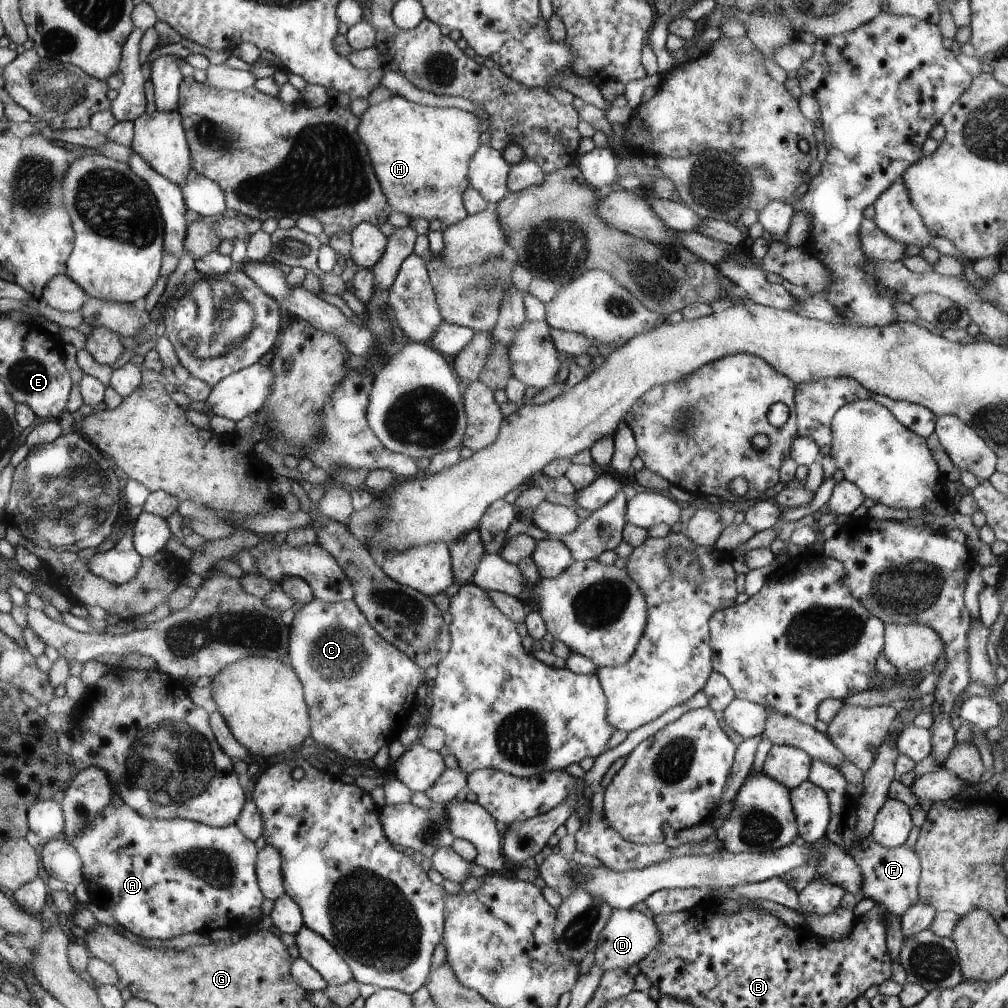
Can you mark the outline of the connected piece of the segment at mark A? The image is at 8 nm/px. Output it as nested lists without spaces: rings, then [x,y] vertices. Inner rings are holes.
[[[120,804],[120,806],[109,805],[92,822],[87,823],[84,832],[76,834],[74,838],[70,838],[69,842],[80,854],[83,883],[88,888],[91,902],[106,910],[108,914],[112,914],[118,924],[127,931],[130,931],[134,936],[138,936],[138,938],[166,940],[189,933],[208,935],[217,928],[226,928],[232,932],[239,930],[240,932],[248,933],[253,929],[259,928],[261,924],[260,904],[264,902],[266,897],[259,888],[259,882],[256,882],[258,874],[254,872],[254,862],[256,862],[258,848],[256,848],[254,842],[250,842],[240,832],[236,824],[216,828],[187,819],[150,820],[150,818],[142,816],[142,814],[136,812],[136,809],[130,808],[126,804]]]

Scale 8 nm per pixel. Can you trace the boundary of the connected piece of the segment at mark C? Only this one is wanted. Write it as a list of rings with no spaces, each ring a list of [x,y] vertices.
[[[314,598],[306,606],[295,609],[295,618],[289,629],[290,639],[288,640],[287,653],[290,657],[290,666],[295,669],[295,672],[300,672],[300,680],[304,680],[304,688],[308,688],[308,704],[312,704],[312,746],[317,749],[323,748],[327,752],[334,750],[338,754],[338,758],[350,758],[350,760],[356,760],[356,762],[371,764],[376,752],[379,752],[380,748],[388,747],[390,742],[394,742],[398,738],[398,734],[405,730],[402,726],[409,726],[408,720],[410,720],[410,714],[412,714],[412,708],[414,708],[414,702],[416,702],[416,690],[422,682],[424,684],[428,682],[426,680],[426,668],[418,666],[404,652],[400,652],[398,646],[392,646],[390,642],[381,638],[370,626],[366,616],[360,612],[360,608],[356,606],[356,602],[353,600],[327,603]]]

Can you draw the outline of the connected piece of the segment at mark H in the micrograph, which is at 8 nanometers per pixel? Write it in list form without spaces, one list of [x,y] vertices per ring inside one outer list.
[[[394,95],[380,104],[368,106],[360,115],[359,136],[367,144],[370,164],[380,184],[383,184],[383,193],[392,210],[406,214],[411,221],[416,218],[439,220],[444,227],[467,219],[462,194],[471,187],[468,166],[480,148],[480,120],[476,115],[456,108],[420,105],[406,97]]]

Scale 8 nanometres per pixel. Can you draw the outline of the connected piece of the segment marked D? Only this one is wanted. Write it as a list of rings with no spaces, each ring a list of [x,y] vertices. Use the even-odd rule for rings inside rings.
[[[641,908],[614,909],[608,924],[601,931],[599,945],[595,950],[596,964],[604,973],[616,968],[628,969],[638,964],[654,946],[660,942],[660,932],[654,924],[653,917],[645,916]]]

